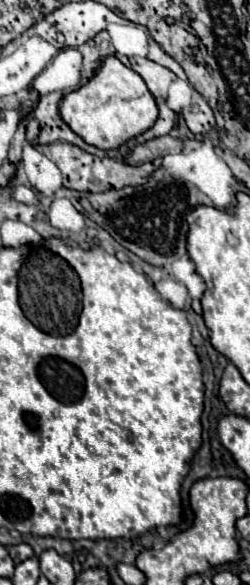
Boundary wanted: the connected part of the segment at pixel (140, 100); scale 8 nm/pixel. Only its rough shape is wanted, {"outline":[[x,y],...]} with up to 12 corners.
{"outline":[[106,57],[60,113],[110,151],[148,131],[158,105],[138,73]]}

